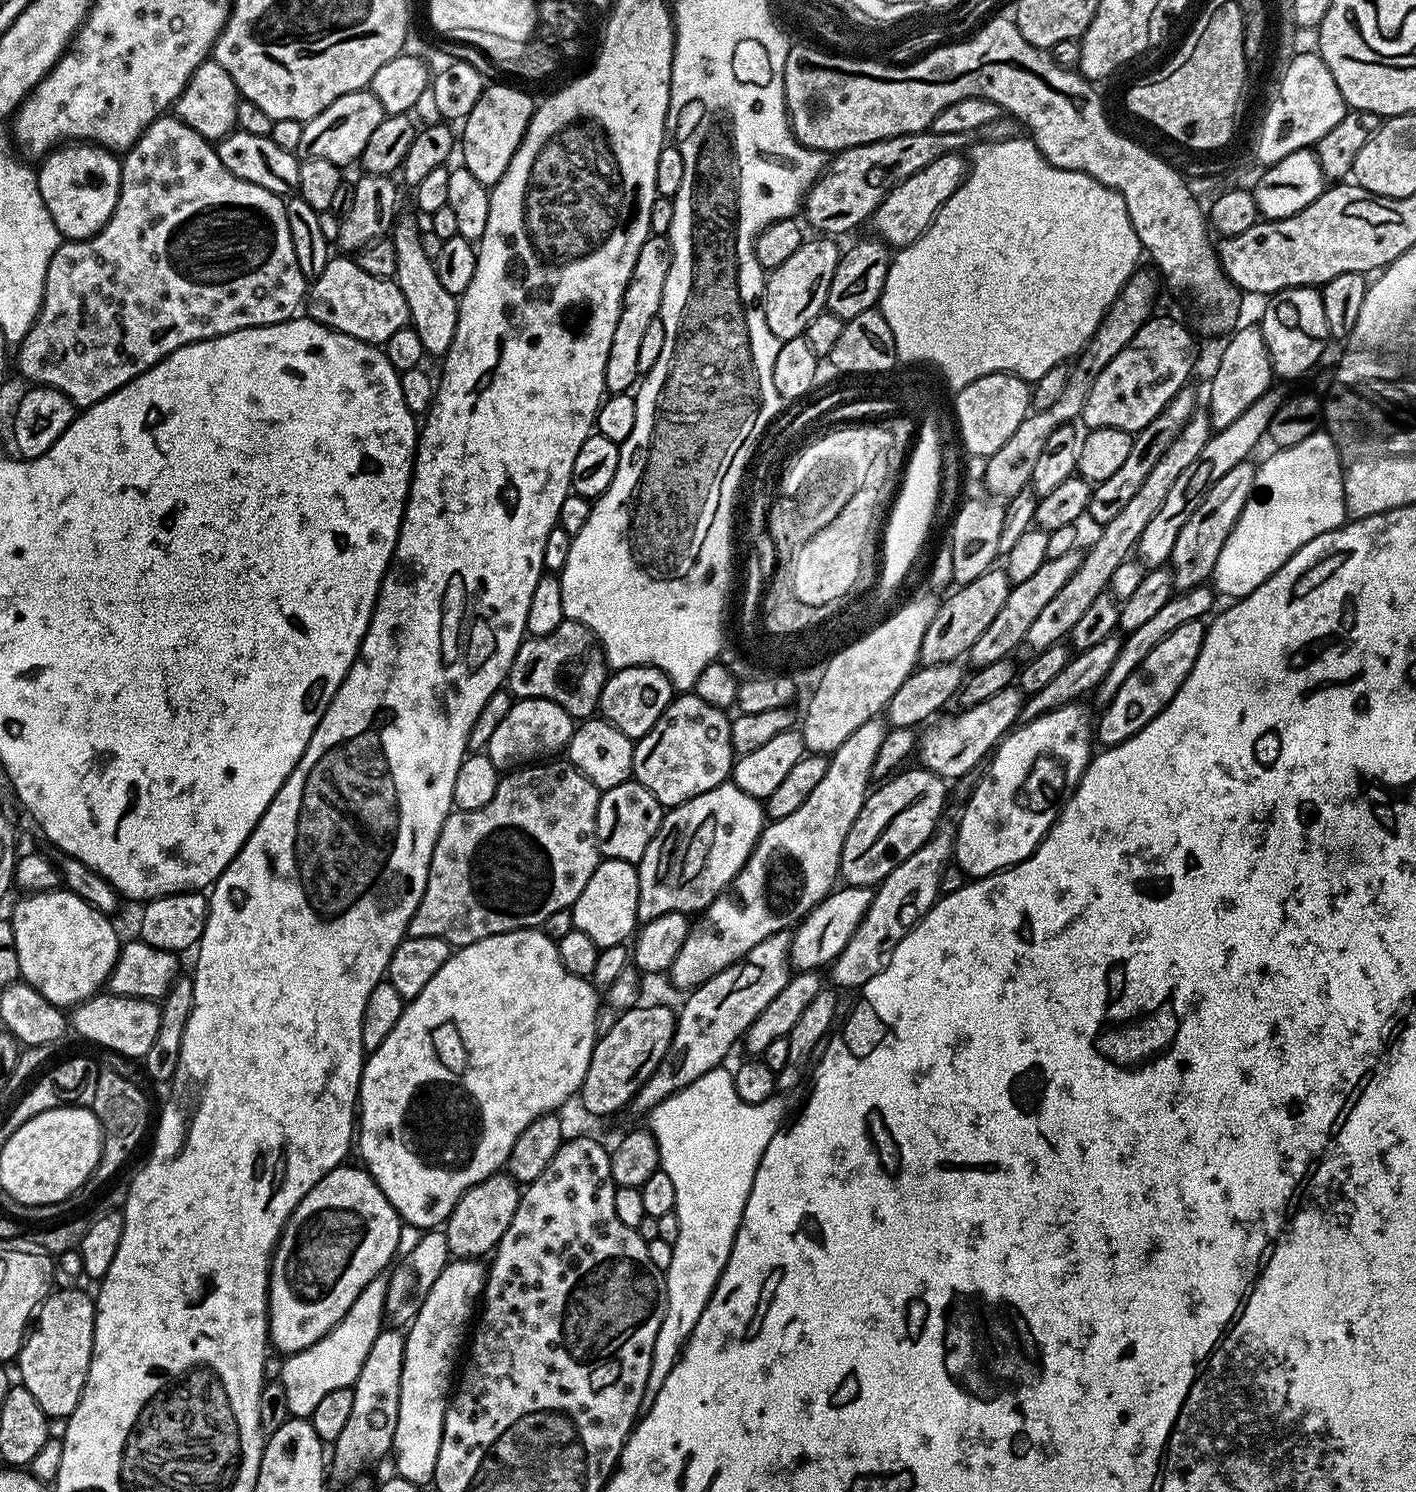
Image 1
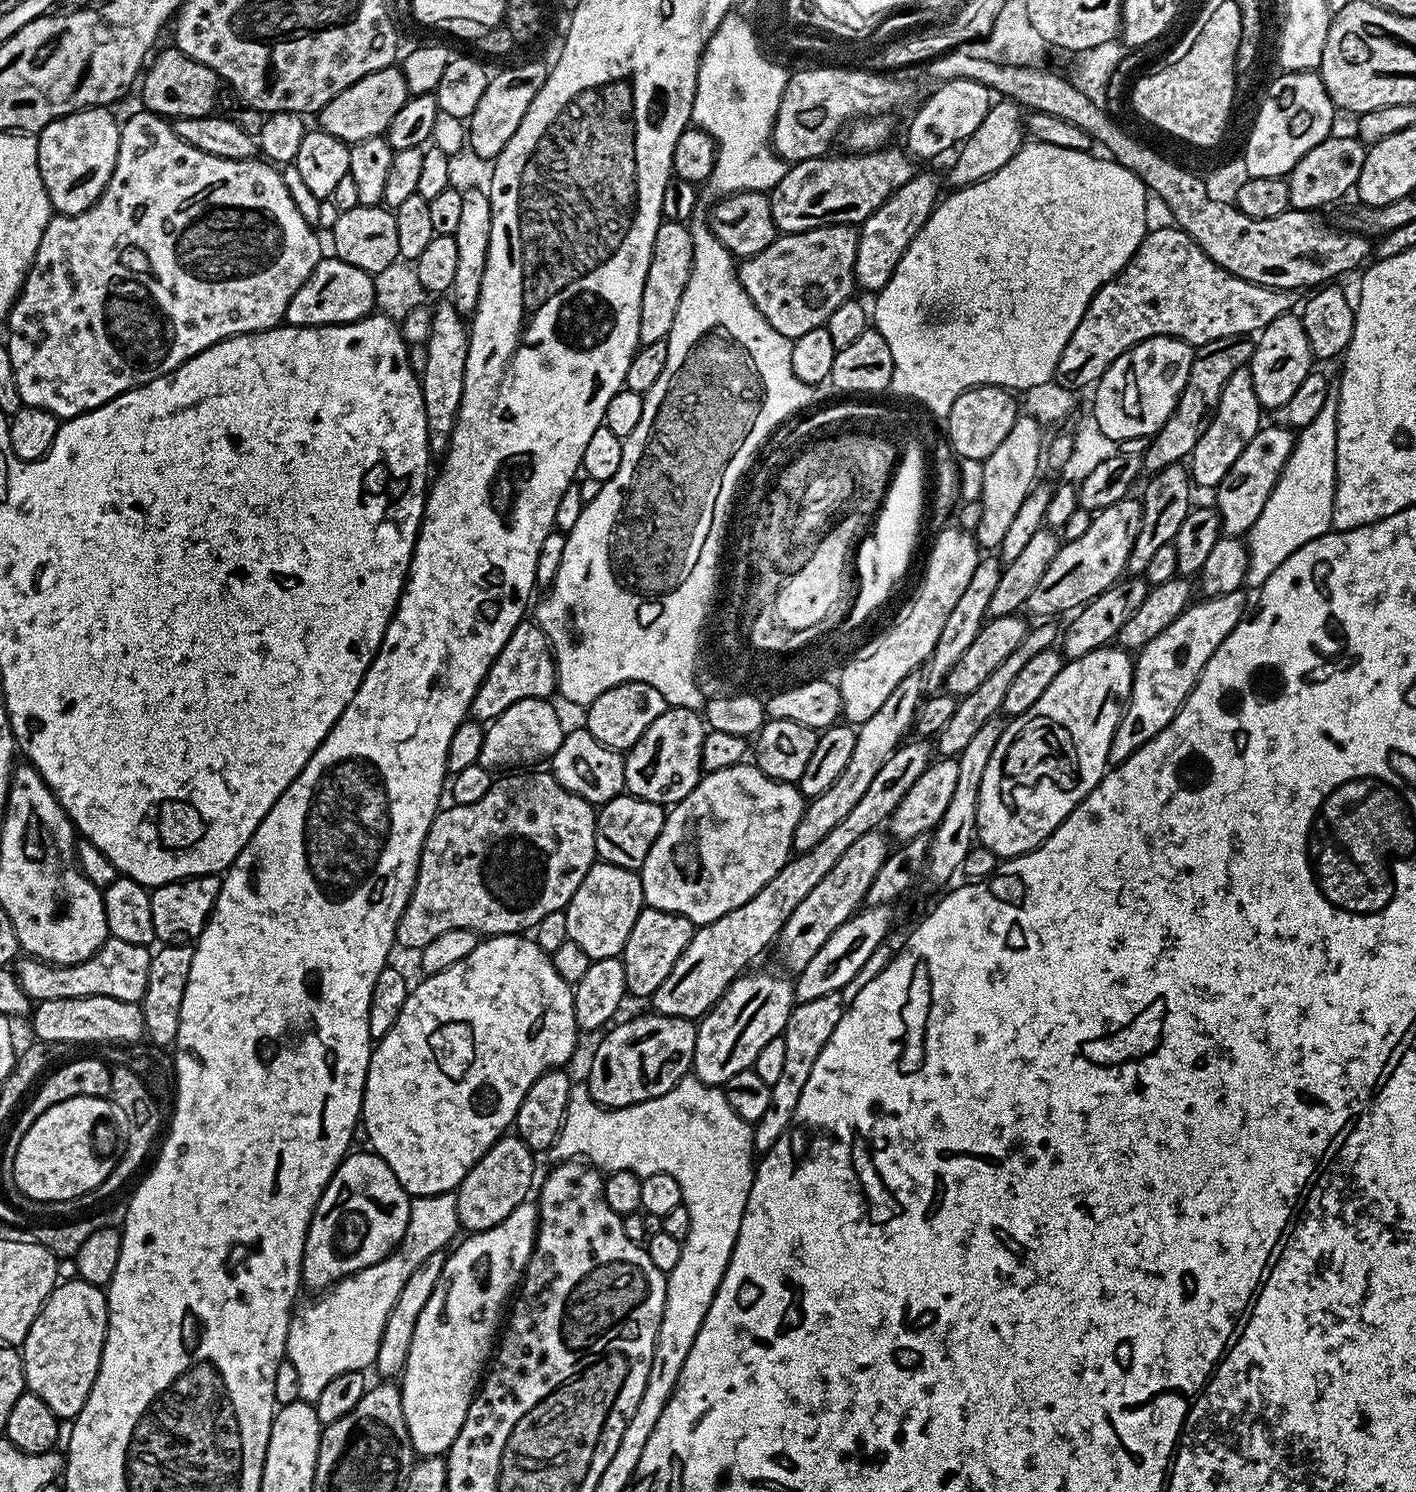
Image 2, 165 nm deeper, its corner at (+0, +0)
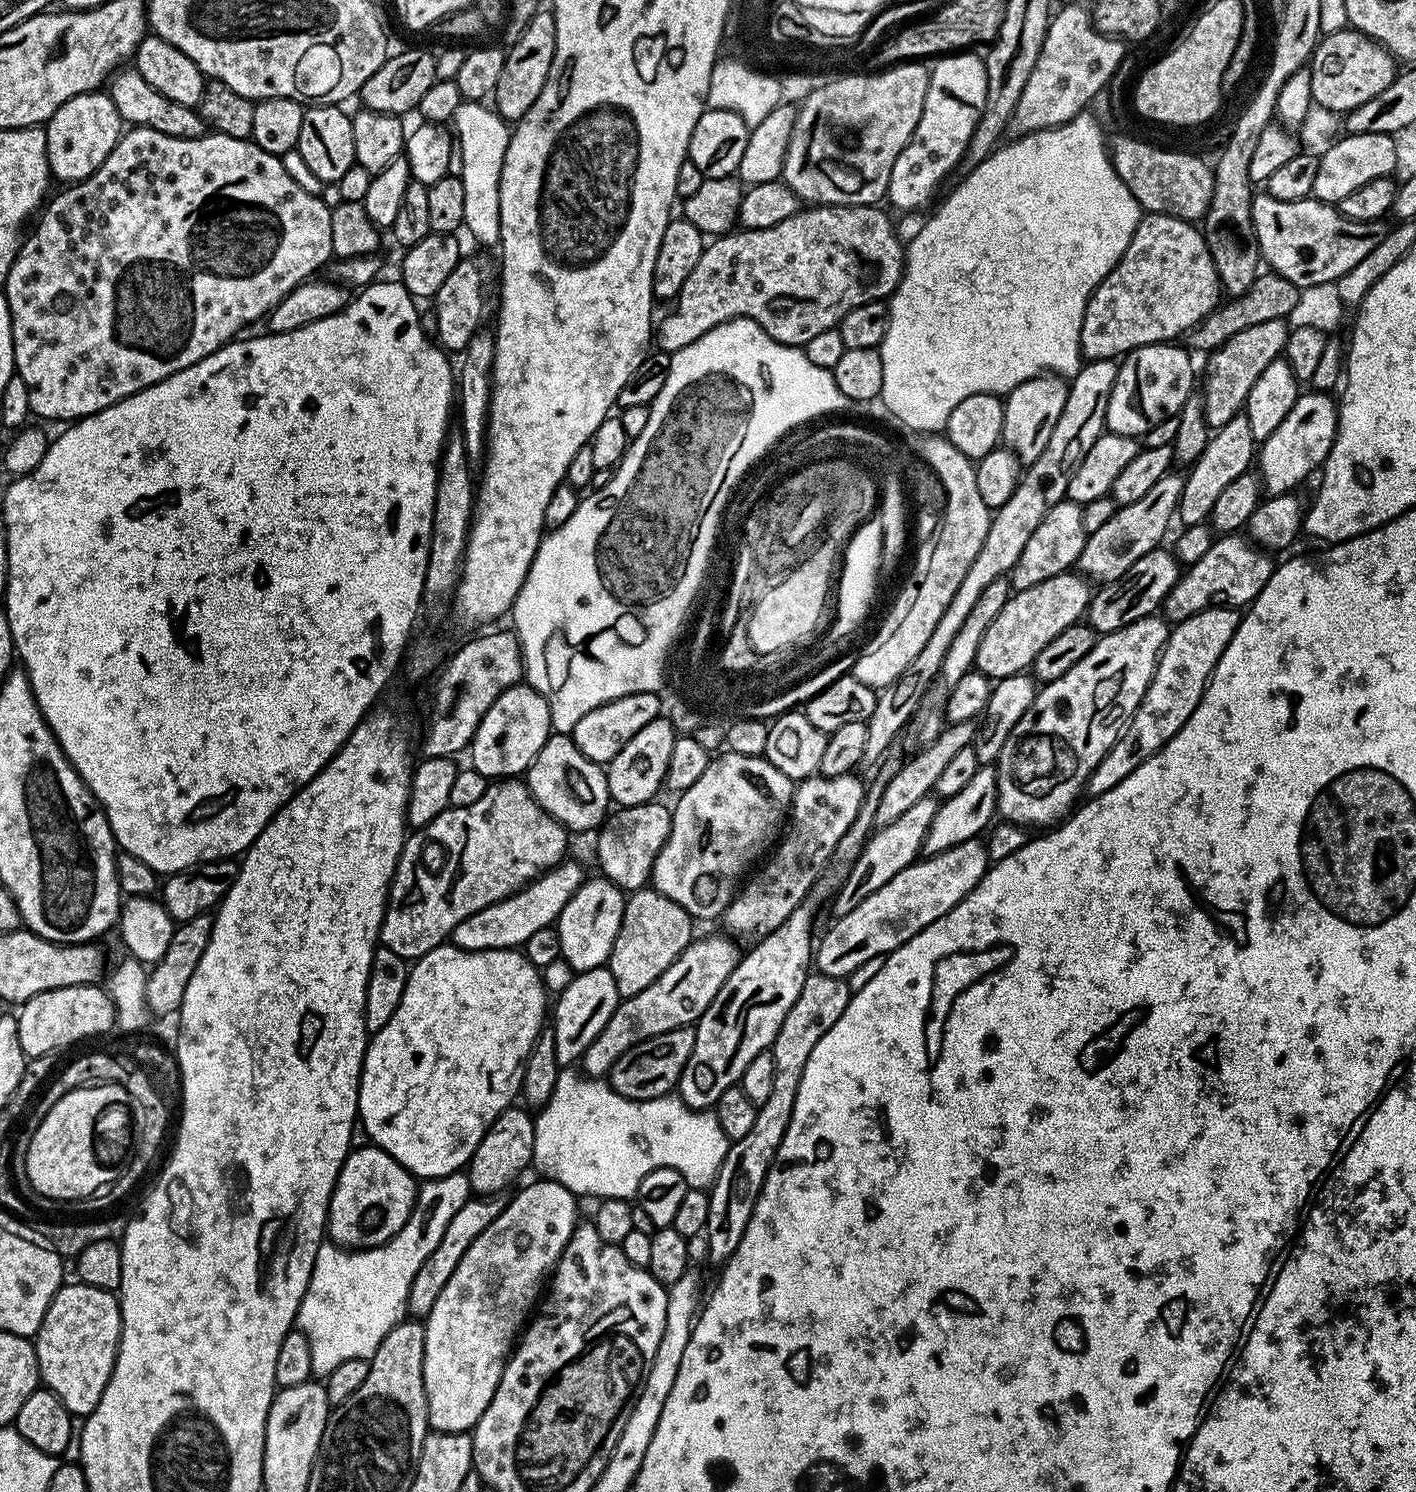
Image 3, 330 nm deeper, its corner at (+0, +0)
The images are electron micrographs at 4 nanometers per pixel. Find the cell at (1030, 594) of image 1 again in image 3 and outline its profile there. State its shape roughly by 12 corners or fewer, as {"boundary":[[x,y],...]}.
{"boundary":[[1172,470],[1088,533],[1079,571],[1122,578],[1165,543],[1184,476]]}

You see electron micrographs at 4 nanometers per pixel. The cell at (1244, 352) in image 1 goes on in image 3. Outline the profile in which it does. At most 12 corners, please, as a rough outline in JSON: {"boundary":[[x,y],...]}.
{"boundary":[[1243,414],[1215,429],[1187,469],[1179,523],[1205,523],[1223,488],[1253,467]]}

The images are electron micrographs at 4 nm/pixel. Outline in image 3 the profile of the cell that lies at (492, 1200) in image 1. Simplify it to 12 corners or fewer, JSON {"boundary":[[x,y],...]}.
{"boundary":[[507,1108],[466,1175],[476,1196],[503,1193],[532,1164],[531,1111]]}

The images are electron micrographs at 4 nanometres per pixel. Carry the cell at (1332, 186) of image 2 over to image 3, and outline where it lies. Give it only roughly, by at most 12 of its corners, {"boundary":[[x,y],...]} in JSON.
{"boundary":[[1344,134],[1319,157],[1312,196],[1346,194],[1395,170],[1394,138]]}

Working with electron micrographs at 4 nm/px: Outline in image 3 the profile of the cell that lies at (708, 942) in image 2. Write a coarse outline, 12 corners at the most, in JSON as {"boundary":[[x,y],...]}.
{"boundary":[[731,935],[693,939],[646,990],[621,999],[586,1046],[584,1075],[695,1025],[742,955]]}

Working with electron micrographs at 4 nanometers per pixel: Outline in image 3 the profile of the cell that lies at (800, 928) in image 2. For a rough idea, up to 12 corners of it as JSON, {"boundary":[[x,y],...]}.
{"boundary":[[937,797],[879,827],[834,894],[836,916],[916,863]]}

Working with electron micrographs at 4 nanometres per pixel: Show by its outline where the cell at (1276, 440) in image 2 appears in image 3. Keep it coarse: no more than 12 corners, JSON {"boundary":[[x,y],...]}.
{"boundary":[[1305,391],[1258,448],[1268,496],[1323,465],[1338,404]]}

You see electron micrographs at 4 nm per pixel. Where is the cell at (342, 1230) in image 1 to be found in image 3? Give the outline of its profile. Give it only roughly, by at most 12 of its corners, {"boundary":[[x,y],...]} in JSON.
{"boundary":[[353,1147],[328,1203],[341,1248],[376,1248],[406,1226],[417,1177]]}

